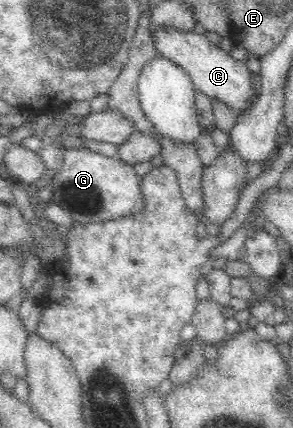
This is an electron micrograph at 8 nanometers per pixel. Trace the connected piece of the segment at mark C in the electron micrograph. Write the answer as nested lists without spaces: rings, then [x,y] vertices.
[[[162,26],[154,32],[152,37],[158,54],[184,68],[197,92],[203,92],[209,99],[217,99],[217,102],[226,104],[238,115],[249,112],[249,108],[257,102],[258,80],[254,74],[249,72],[245,61],[233,59],[230,54],[222,51],[217,44],[209,41],[206,34],[177,31],[173,27]]]

